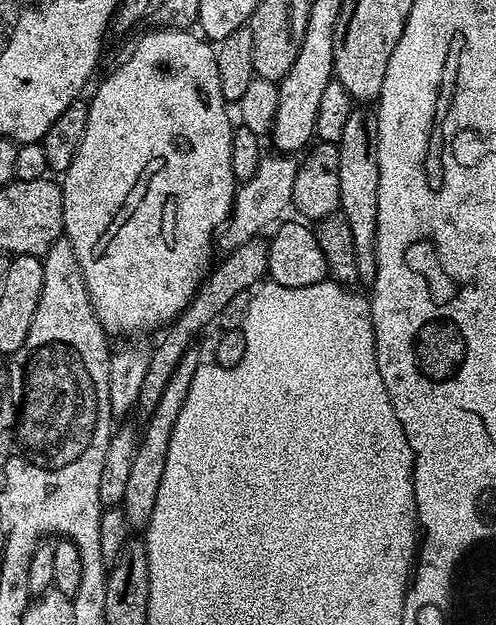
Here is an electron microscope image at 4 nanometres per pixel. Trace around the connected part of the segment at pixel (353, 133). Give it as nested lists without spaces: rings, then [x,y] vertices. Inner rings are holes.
[[[361,105],[352,110],[338,140],[339,149],[339,208],[350,226],[358,284],[372,285],[377,276],[377,210],[379,209],[379,125],[376,110]]]

